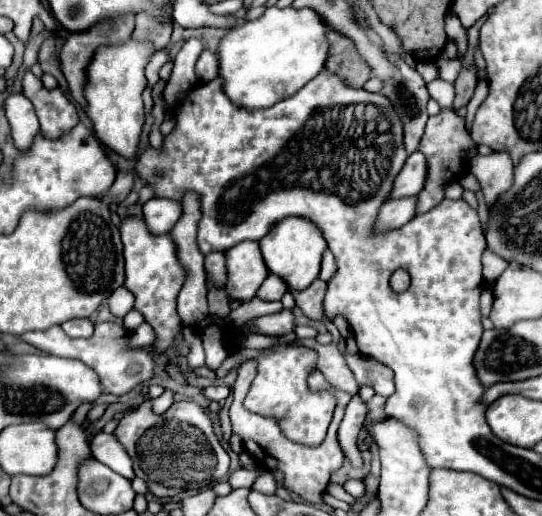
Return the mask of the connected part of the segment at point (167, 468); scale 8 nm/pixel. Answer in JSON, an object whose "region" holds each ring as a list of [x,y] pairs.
{"region":[[[146,400],[136,410],[128,412],[124,418],[120,418],[120,422],[114,430],[114,436],[118,438],[118,442],[124,446],[124,450],[132,458],[134,474],[146,482],[148,490],[156,498],[176,496],[178,492],[184,492],[186,488],[206,488],[214,480],[220,480],[228,474],[228,466],[230,466],[228,452],[224,450],[218,436],[214,434],[214,424],[212,424],[210,416],[206,414],[206,410],[192,400],[174,402],[172,408],[166,410],[164,414],[154,414],[152,402]]]}

